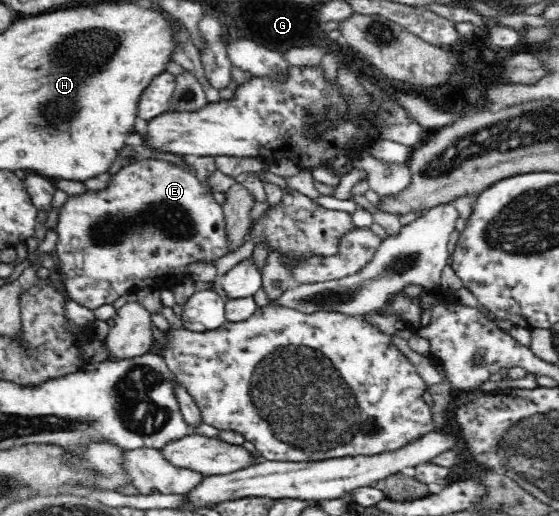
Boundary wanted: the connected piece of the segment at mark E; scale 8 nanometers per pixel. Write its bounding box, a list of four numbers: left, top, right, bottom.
[55,159,234,310]

